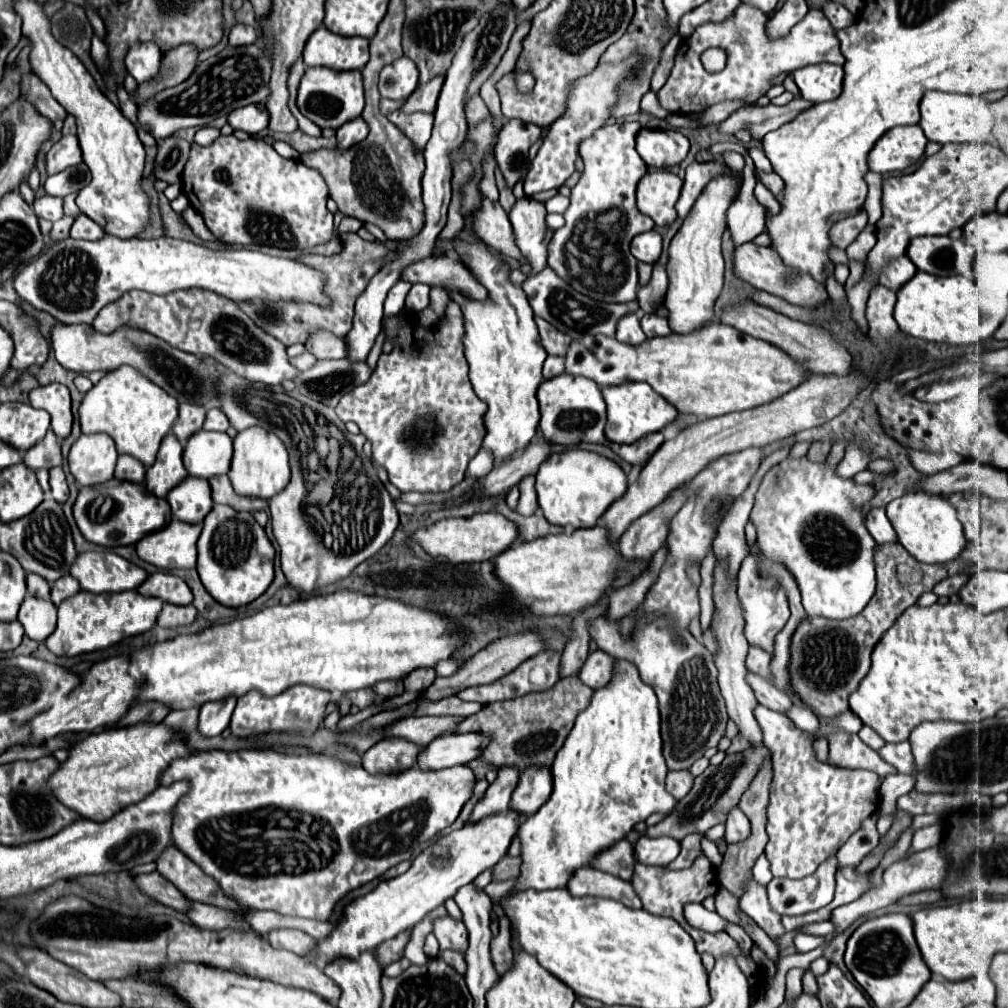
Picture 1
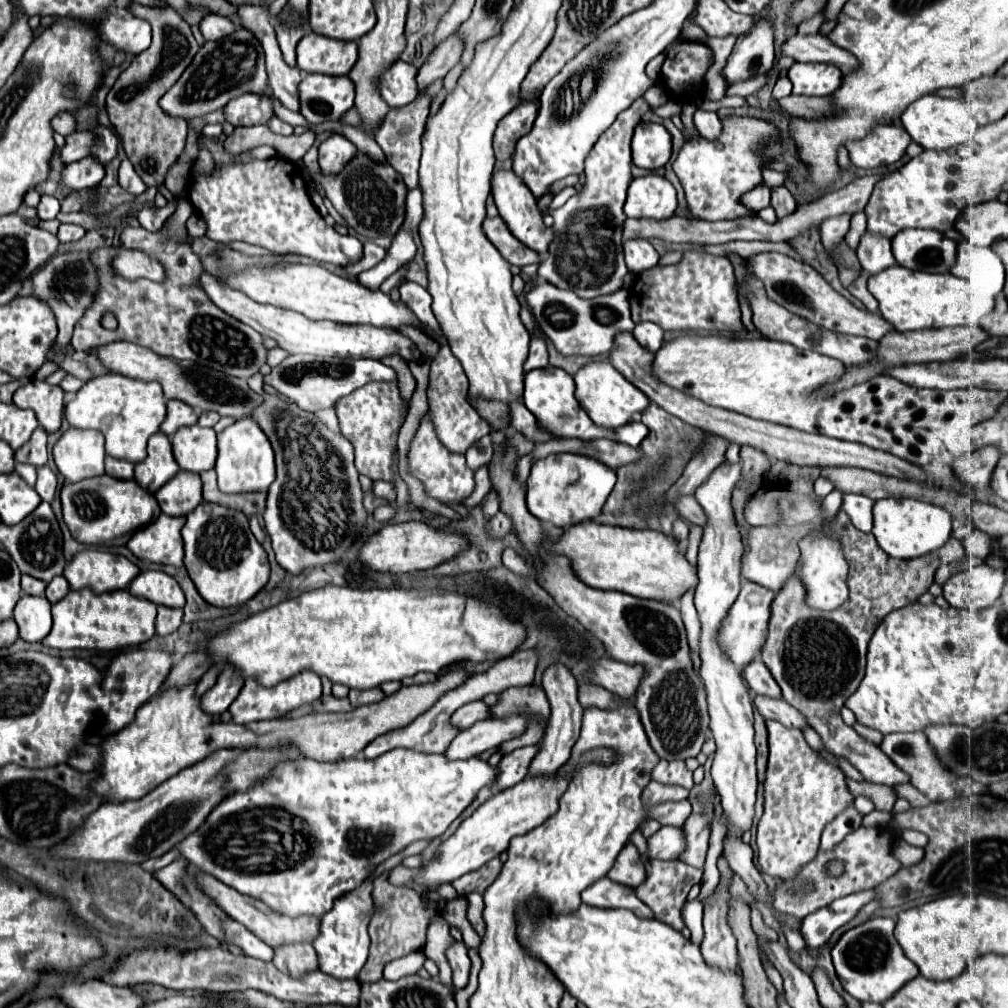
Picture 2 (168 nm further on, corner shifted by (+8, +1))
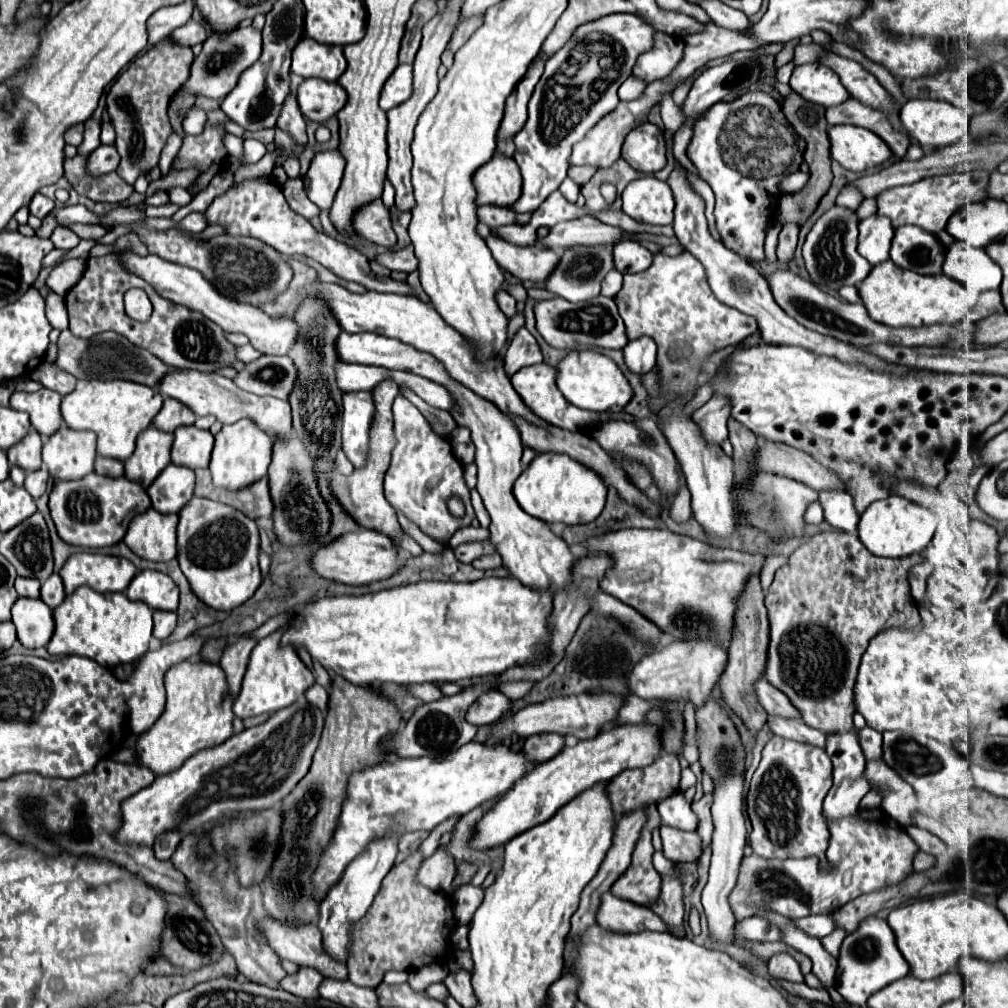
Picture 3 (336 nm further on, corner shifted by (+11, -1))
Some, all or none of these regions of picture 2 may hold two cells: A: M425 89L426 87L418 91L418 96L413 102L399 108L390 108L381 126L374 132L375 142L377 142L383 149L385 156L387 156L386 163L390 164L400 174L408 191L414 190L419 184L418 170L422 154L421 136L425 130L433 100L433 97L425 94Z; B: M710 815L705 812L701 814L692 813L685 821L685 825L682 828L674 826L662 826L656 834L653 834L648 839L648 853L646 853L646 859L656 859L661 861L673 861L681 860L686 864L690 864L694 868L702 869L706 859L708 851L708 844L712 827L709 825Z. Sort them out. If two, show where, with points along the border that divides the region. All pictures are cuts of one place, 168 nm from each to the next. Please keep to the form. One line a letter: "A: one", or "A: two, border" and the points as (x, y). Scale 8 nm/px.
A: one
B: two, border (682, 828), (686, 846), (679, 858)

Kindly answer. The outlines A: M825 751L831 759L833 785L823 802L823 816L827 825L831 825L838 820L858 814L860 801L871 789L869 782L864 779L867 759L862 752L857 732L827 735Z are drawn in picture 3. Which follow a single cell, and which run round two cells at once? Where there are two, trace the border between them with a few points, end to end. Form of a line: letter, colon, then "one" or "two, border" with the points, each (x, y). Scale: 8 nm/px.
A: one

